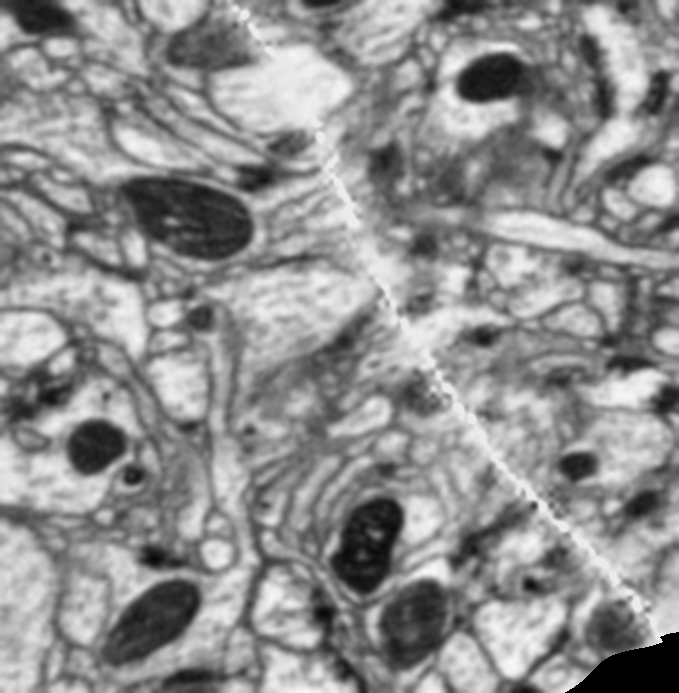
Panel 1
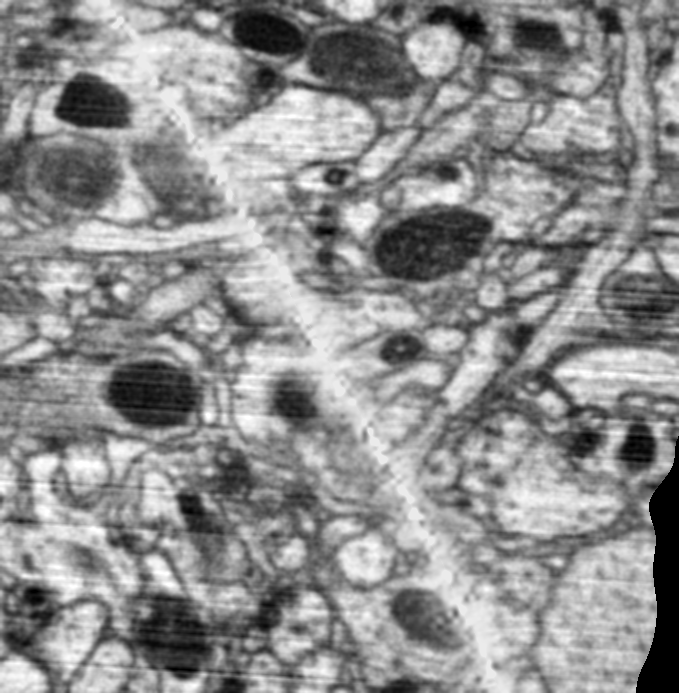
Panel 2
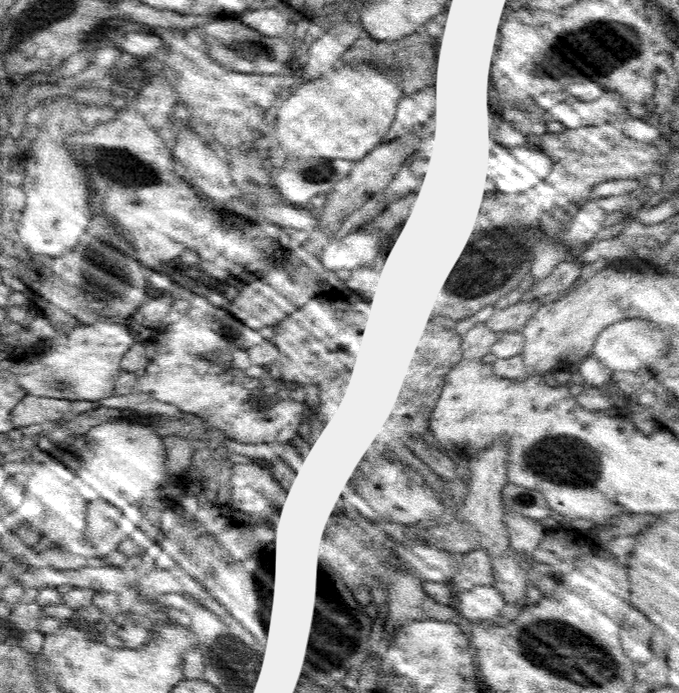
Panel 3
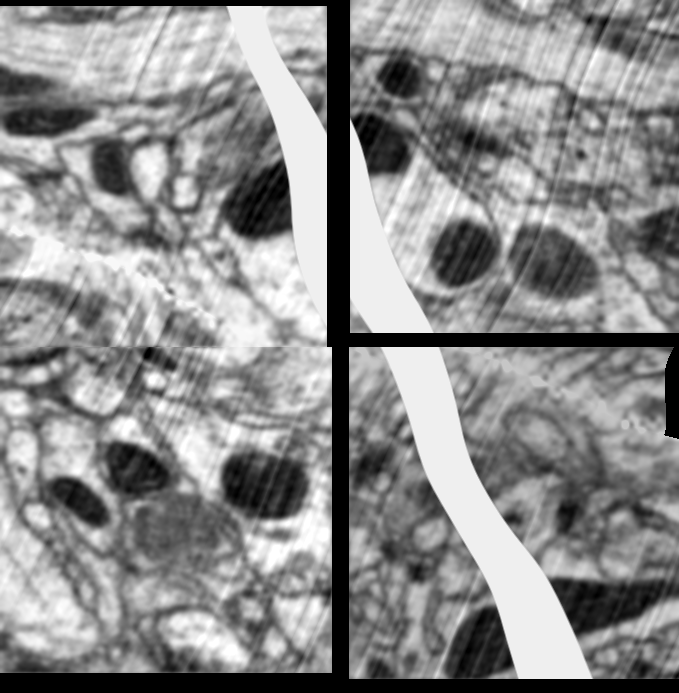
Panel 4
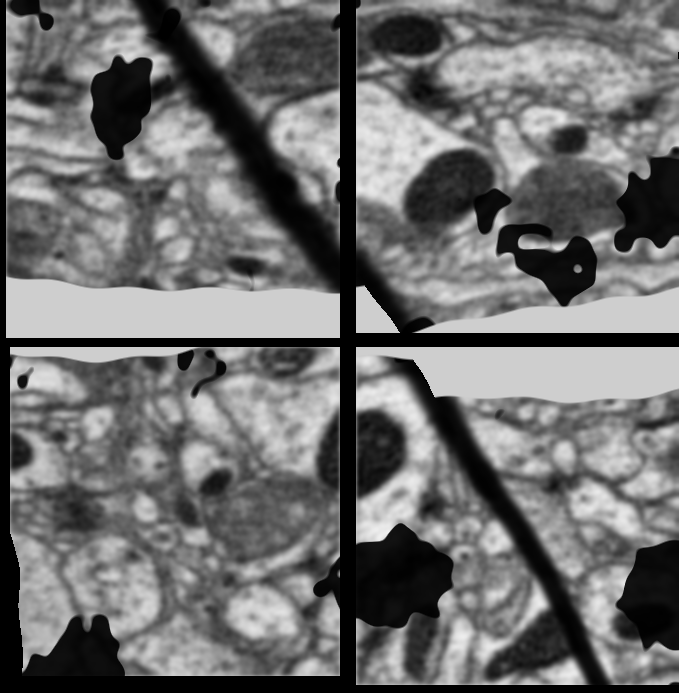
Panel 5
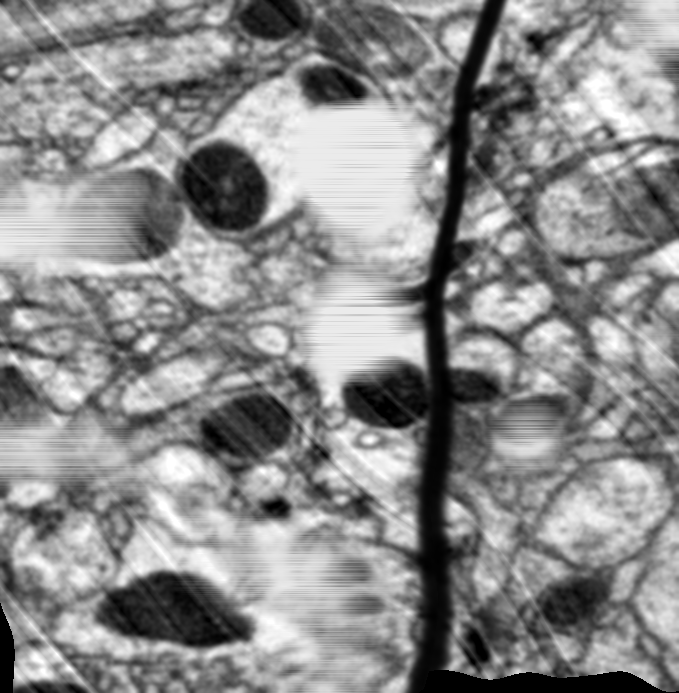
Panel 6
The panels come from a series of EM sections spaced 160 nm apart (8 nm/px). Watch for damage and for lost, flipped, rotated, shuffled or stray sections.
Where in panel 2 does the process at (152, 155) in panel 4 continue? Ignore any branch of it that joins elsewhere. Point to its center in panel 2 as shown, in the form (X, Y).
(434, 48)

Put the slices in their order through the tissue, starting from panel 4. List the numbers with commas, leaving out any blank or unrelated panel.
4, 6, 5, 2, 1, 3

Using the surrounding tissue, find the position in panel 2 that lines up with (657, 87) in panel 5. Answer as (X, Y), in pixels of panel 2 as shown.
(2, 36)

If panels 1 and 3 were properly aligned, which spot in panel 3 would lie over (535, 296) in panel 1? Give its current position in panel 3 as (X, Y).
(82, 382)

